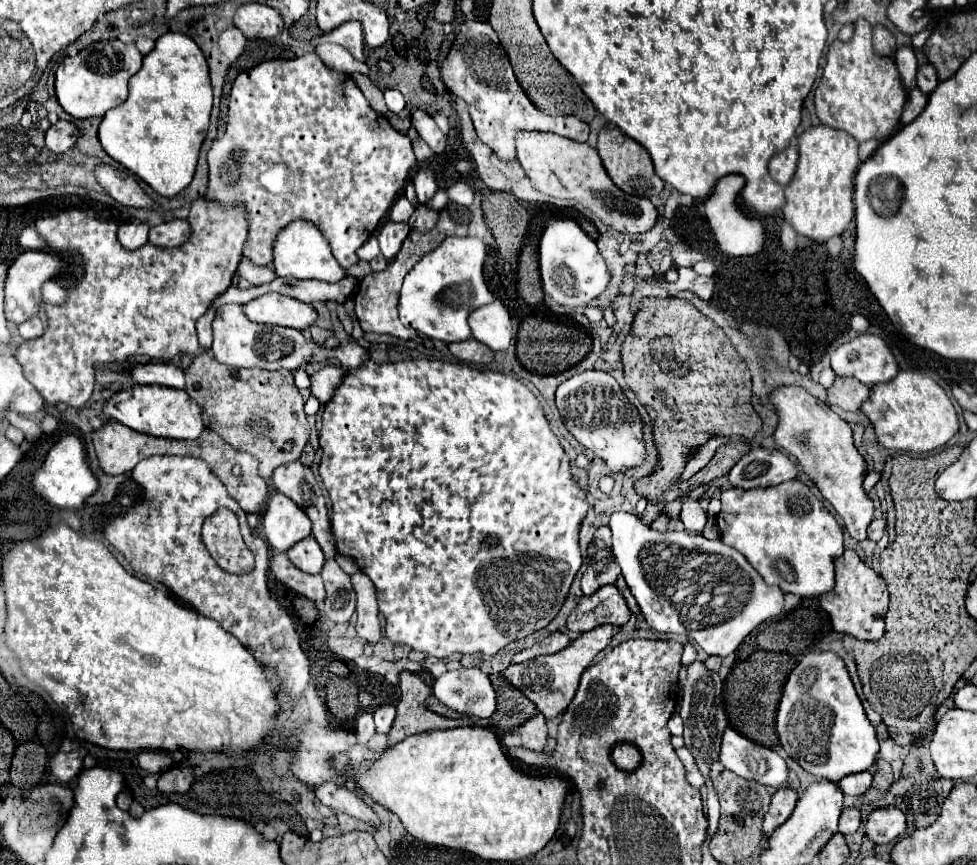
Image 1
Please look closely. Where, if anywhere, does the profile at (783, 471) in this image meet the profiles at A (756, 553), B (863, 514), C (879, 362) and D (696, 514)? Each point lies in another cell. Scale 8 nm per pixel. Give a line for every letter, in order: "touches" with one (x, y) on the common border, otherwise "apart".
A: touches (764, 487)
B: touches (784, 451)
C: apart
D: apart

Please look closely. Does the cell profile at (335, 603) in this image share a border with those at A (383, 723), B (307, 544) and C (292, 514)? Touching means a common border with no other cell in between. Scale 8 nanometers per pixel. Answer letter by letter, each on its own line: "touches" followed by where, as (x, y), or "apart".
A: apart
B: touches (322, 567)
C: apart

